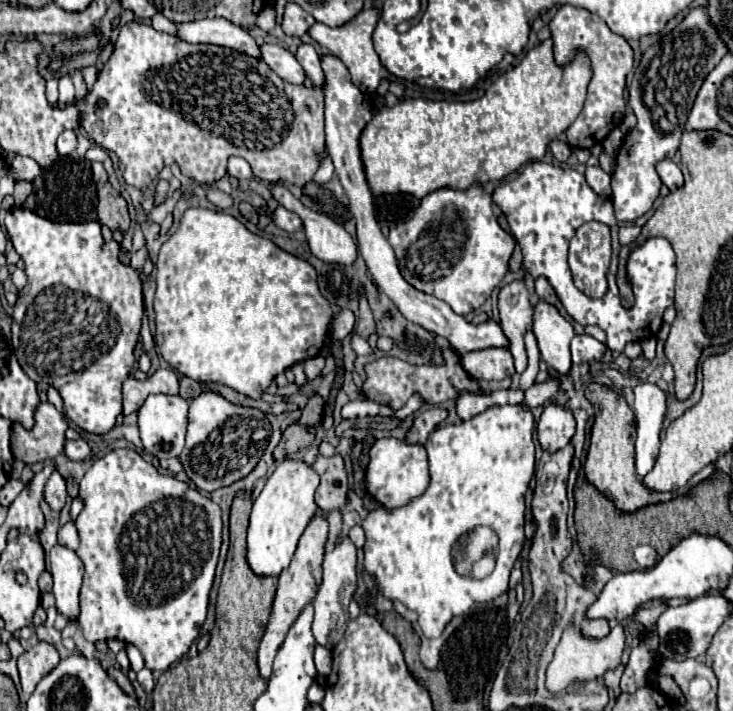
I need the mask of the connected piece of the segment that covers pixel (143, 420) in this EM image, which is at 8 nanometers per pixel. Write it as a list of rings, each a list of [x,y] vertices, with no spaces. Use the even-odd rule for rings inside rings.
[[[164,393],[148,395],[144,405],[138,409],[138,427],[144,451],[158,459],[170,459],[182,453],[186,425],[188,425],[188,401],[182,399],[180,395],[164,395]]]

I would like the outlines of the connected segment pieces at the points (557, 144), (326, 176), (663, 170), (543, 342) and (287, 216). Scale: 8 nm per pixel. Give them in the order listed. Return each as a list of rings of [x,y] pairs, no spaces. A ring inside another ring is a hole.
[[[556,139],[556,141],[552,141],[552,143],[550,143],[550,151],[552,151],[554,159],[558,159],[558,161],[562,161],[562,163],[564,163],[564,161],[568,161],[568,157],[572,155],[572,151],[574,151],[574,149],[572,149],[568,143],[564,143],[564,141],[558,141],[558,139]]]
[[[324,157],[322,163],[320,163],[320,167],[318,167],[318,171],[316,171],[316,175],[314,175],[314,181],[318,181],[318,183],[328,183],[328,181],[332,181],[332,179],[334,179],[332,161],[330,161],[330,157]]]
[[[670,159],[660,161],[656,165],[656,171],[668,189],[678,189],[682,185],[682,171],[674,161],[670,161]]]
[[[544,299],[534,307],[534,335],[538,339],[542,359],[560,375],[566,375],[572,365],[570,341],[574,337],[574,329],[560,311]]]
[[[278,207],[278,209],[274,211],[274,221],[276,221],[276,225],[278,225],[280,229],[284,229],[284,231],[288,231],[288,233],[294,233],[294,231],[302,231],[302,229],[304,229],[302,219],[300,219],[296,213],[292,213],[292,211],[284,209],[284,207]]]

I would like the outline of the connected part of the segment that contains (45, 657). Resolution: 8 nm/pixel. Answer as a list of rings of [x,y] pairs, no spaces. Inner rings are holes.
[[[38,641],[30,649],[26,649],[18,657],[18,673],[20,673],[22,691],[26,695],[30,695],[34,691],[34,687],[38,685],[38,681],[42,677],[46,677],[58,665],[58,661],[60,661],[60,655],[58,655],[56,647],[50,643]]]

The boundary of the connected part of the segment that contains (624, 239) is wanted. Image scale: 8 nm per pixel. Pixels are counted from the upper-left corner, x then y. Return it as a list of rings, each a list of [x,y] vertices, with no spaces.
[[[626,225],[626,227],[620,227],[620,243],[622,243],[622,245],[632,243],[638,235],[640,235],[640,225]]]

